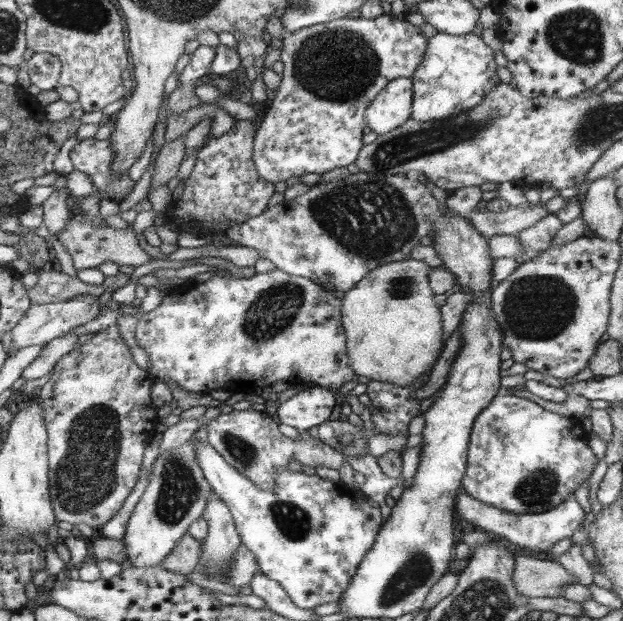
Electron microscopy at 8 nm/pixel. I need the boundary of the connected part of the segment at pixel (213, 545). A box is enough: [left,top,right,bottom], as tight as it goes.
[197,491,242,583]

